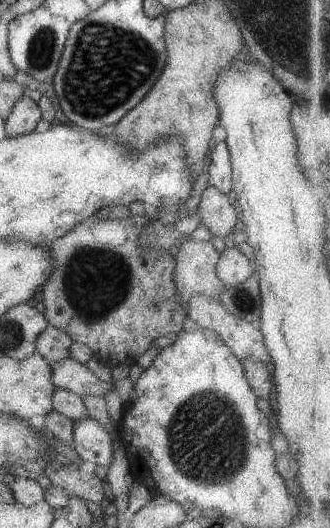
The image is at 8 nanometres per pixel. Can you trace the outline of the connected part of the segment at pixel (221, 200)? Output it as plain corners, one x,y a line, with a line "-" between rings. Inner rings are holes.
207,185
196,202
201,224
208,228
211,237
224,237
232,231
236,225
236,211
227,194

